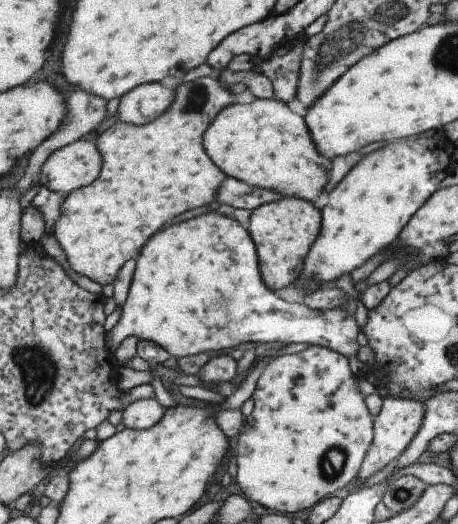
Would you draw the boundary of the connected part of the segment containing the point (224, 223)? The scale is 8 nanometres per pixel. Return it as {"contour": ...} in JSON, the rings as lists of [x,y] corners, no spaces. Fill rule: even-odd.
{"contour":[[[215,211],[175,226],[168,225],[161,234],[155,234],[140,253],[120,321],[108,332],[108,347],[117,352],[127,338],[136,337],[159,345],[178,360],[205,350],[231,348],[241,342],[283,342],[285,346],[303,343],[344,355],[353,364],[353,370],[362,376],[365,364],[355,358],[360,328],[354,316],[341,307],[321,311],[305,302],[291,303],[275,298],[275,292],[264,282],[255,244],[249,230],[237,220]],[[231,296],[235,296],[237,302],[229,308],[227,300]],[[215,304],[217,308],[229,308],[227,312],[231,314],[219,316],[217,310],[215,316]],[[215,322],[227,322],[221,324],[225,330],[213,332]]]}

